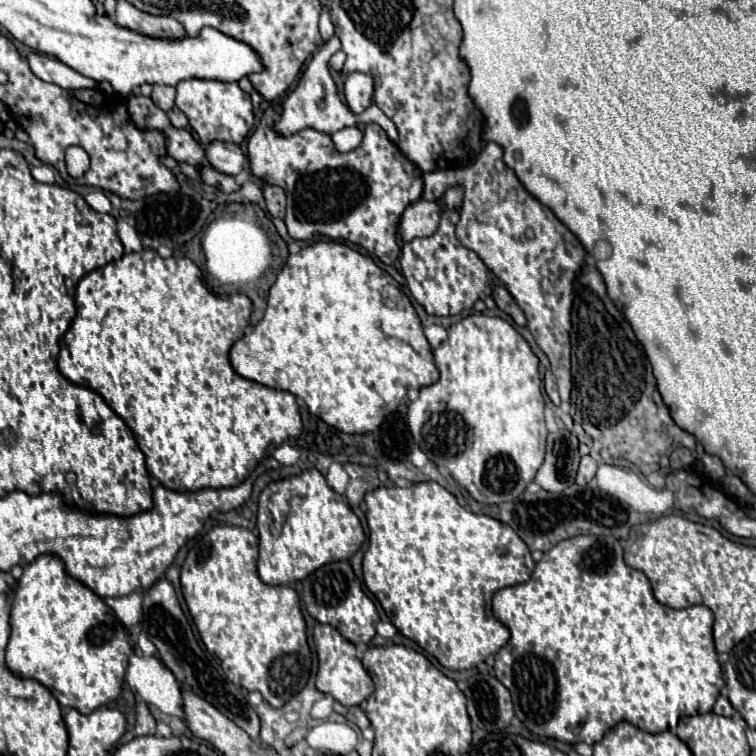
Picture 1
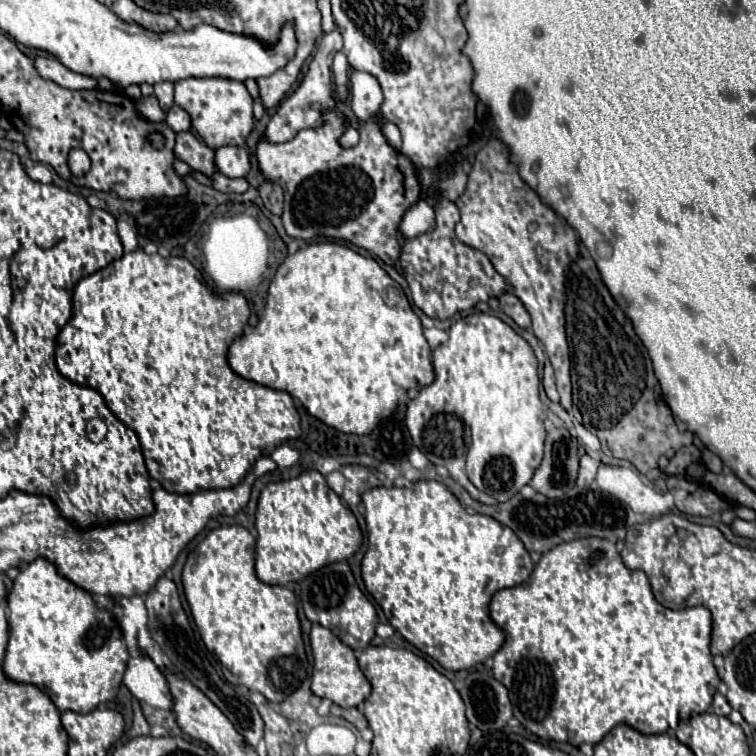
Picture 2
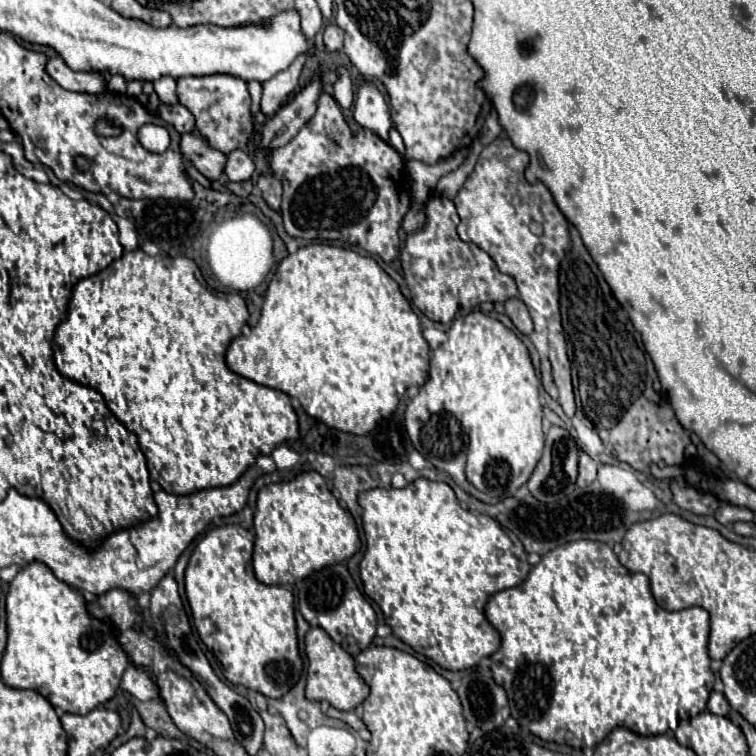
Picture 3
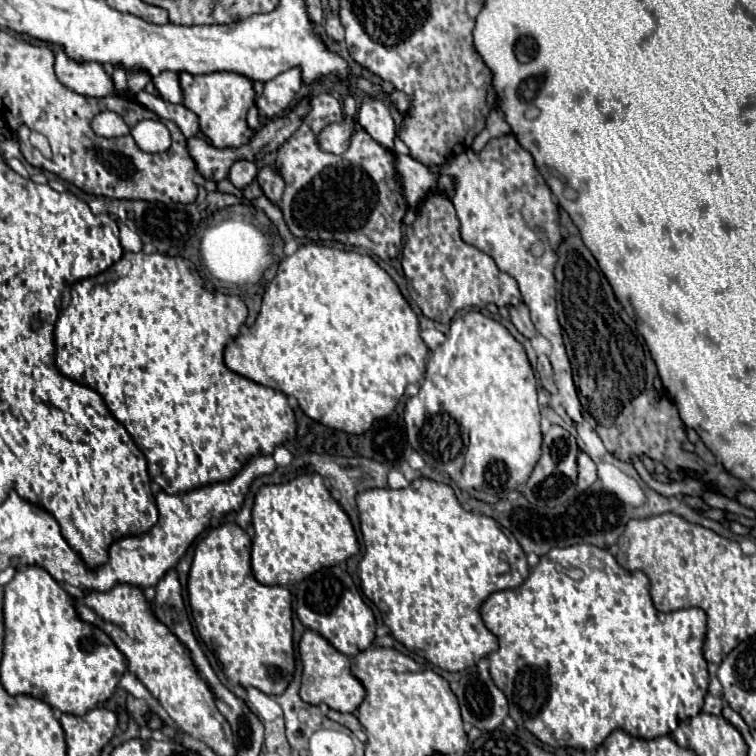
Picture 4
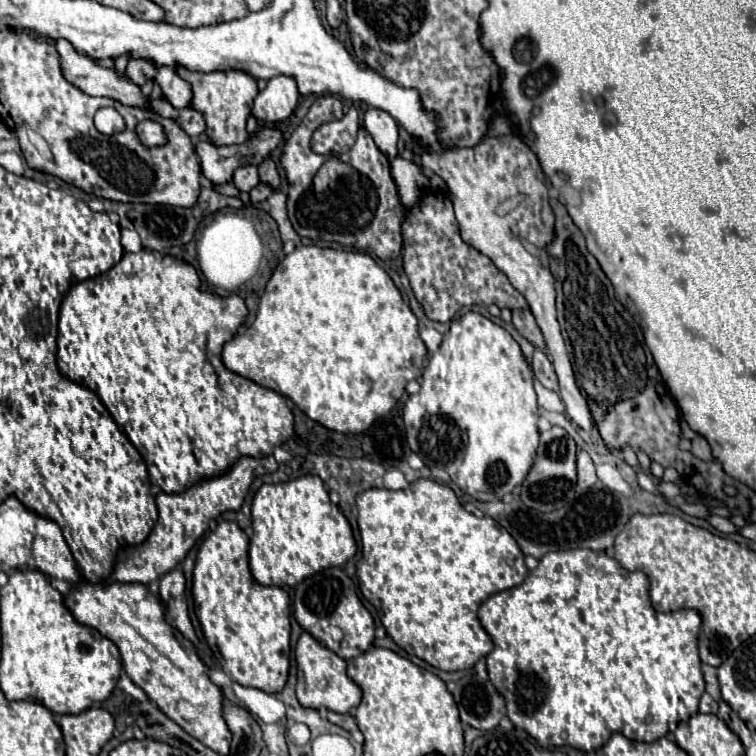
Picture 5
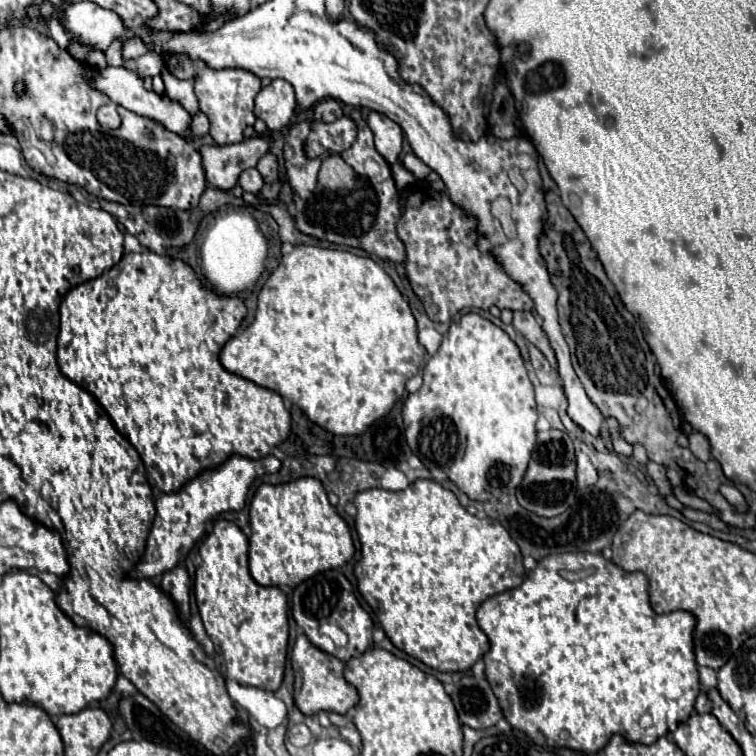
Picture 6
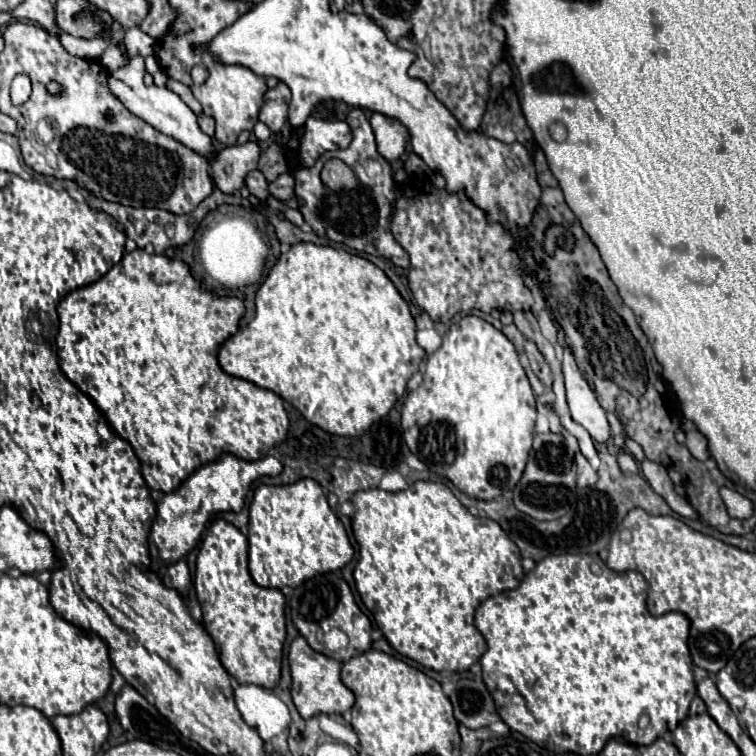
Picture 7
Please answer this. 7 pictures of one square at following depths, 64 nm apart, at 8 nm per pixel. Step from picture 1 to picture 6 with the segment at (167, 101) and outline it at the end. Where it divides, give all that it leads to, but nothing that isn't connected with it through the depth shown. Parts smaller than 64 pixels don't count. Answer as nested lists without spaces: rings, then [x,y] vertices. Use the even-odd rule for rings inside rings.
[[[162,70],[162,80],[164,80],[164,94],[172,100],[178,102],[186,112],[196,114],[198,110],[198,100],[194,96],[194,88],[190,80],[178,80],[172,76],[168,70]]]

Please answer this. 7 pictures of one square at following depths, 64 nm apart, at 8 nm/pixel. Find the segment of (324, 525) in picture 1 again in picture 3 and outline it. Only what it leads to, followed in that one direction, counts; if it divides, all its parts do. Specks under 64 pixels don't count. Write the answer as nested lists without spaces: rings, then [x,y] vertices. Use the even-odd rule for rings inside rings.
[[[304,472],[290,482],[264,486],[254,512],[254,574],[264,584],[286,586],[308,574],[348,560],[360,548],[352,514],[338,504],[318,472]]]

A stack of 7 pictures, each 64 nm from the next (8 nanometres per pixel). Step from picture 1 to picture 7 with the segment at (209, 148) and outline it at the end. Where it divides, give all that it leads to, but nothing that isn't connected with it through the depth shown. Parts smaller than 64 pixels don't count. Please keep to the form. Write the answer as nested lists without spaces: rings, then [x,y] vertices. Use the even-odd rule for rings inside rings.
[[[252,170],[248,176],[246,176],[246,188],[250,190],[250,194],[254,194],[256,198],[260,198],[260,200],[266,200],[270,194],[268,194],[268,190],[266,190],[266,186],[268,186],[268,182],[266,182],[266,178],[260,174],[260,170]]]

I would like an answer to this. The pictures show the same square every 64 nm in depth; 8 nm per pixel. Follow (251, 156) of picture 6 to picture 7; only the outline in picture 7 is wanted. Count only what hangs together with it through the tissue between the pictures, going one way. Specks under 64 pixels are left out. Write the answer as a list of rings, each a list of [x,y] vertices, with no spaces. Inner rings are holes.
[[[256,142],[234,144],[218,150],[210,160],[212,182],[218,190],[232,194],[244,188],[244,174],[252,172],[258,164],[262,148]]]

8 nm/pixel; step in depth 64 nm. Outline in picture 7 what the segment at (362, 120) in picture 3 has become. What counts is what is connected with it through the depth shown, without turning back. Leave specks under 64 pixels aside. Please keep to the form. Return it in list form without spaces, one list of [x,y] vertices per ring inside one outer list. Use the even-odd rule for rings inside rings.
[[[378,112],[372,114],[370,122],[374,122],[378,152],[390,162],[398,160],[404,154],[404,146],[406,146],[406,140],[408,140],[408,130],[400,122],[396,122],[396,120],[392,120],[384,114],[378,114]]]

